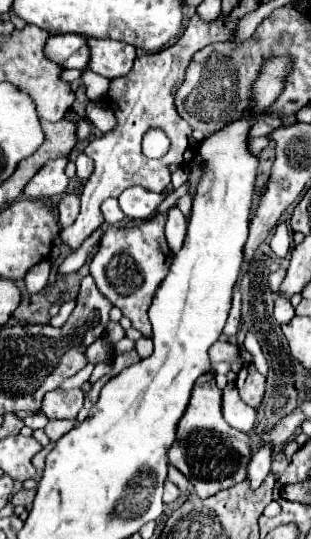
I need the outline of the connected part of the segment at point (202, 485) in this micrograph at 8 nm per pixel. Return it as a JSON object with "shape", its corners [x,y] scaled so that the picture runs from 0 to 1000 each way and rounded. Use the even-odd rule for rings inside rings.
{"shape":[[[682,690],[643,698],[624,712],[598,768],[572,783],[566,820],[540,839],[540,853],[617,894],[624,913],[643,924],[675,924],[791,887],[791,861],[804,857],[804,813],[720,783],[707,764],[707,724],[695,720]]]}

